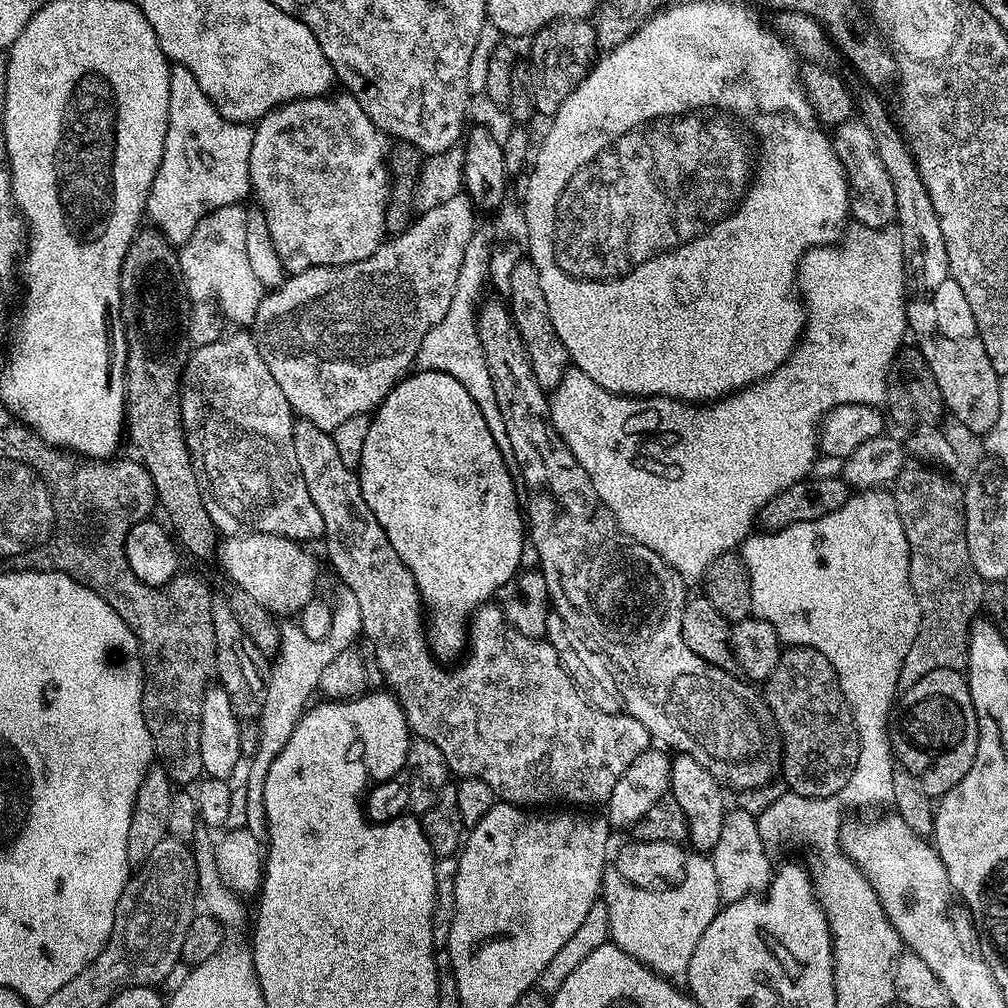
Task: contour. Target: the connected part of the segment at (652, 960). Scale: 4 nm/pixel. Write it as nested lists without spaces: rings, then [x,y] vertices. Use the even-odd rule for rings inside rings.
[[[701,852],[685,857],[684,876],[671,888],[636,887],[623,878],[615,863],[609,862],[603,868],[600,900],[607,910],[611,943],[675,984],[687,981],[694,949],[722,907],[714,864]]]

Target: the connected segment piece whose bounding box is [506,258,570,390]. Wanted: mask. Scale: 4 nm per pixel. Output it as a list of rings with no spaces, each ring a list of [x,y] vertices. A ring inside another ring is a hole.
[[[521,258],[511,271],[506,303],[511,311],[512,321],[518,326],[518,334],[526,346],[530,370],[534,370],[534,378],[538,378],[538,386],[545,390],[558,387],[570,367],[568,351],[566,346],[562,346],[562,338],[558,338],[558,330],[554,330],[554,322],[550,322],[546,294],[542,294],[542,282],[538,279],[538,270],[532,265],[531,259]]]

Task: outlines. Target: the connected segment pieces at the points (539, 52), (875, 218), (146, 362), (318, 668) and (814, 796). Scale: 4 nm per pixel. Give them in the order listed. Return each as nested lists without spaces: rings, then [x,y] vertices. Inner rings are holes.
[[[562,18],[542,26],[531,37],[532,44],[532,82],[530,91],[535,111],[545,118],[555,116],[564,99],[574,91],[592,69],[597,59],[598,39],[595,27],[587,19]]]
[[[853,118],[844,124],[835,125],[830,141],[848,183],[848,210],[851,219],[857,224],[865,224],[867,228],[887,228],[895,225],[893,183],[890,182],[890,175],[886,174],[886,169],[878,158],[877,147],[870,130],[863,125],[860,118]]]
[[[151,226],[137,232],[130,242],[130,250],[126,250],[126,258],[120,271],[120,313],[123,318],[124,336],[127,338],[127,437],[130,436],[133,446],[140,451],[138,460],[144,464],[153,479],[159,507],[168,511],[173,524],[171,527],[174,532],[176,527],[175,535],[179,543],[185,549],[188,547],[196,556],[208,556],[211,552],[213,555],[218,548],[218,531],[203,506],[196,468],[192,465],[192,456],[188,453],[181,420],[180,385],[190,353],[189,343],[182,339],[182,329],[189,321],[190,297],[184,286],[179,251],[167,240],[163,232],[158,232]]]
[[[341,587],[340,593],[336,596],[336,609],[332,612],[332,625],[328,633],[321,640],[315,640],[307,636],[296,624],[281,623],[280,627],[280,650],[274,657],[270,682],[266,690],[266,702],[262,706],[258,717],[258,729],[260,742],[258,752],[250,760],[248,783],[243,789],[244,792],[244,820],[243,823],[255,836],[264,838],[268,834],[268,823],[266,822],[266,774],[270,774],[270,764],[290,742],[290,734],[294,734],[294,726],[299,722],[309,707],[312,692],[320,687],[322,670],[342,654],[342,650],[353,647],[362,632],[362,614],[358,610],[358,598],[348,588]]]
[[[788,646],[781,651],[778,666],[774,666],[774,674],[766,681],[762,695],[772,711],[776,729],[780,731],[782,745],[782,780],[792,787],[791,795],[805,800],[825,800],[836,796],[842,786],[850,782],[850,774],[854,774],[854,766],[858,766],[858,730],[854,726],[854,718],[850,706],[840,689],[834,666],[821,652],[813,648]]]

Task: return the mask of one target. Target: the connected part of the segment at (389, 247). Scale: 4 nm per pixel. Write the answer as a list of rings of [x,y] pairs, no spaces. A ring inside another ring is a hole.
[[[459,194],[450,198],[449,201],[442,202],[441,205],[434,206],[433,209],[421,211],[417,216],[417,220],[401,236],[396,236],[393,240],[392,237],[385,239],[384,243],[380,245],[380,249],[374,254],[370,254],[370,258],[331,268],[308,268],[305,272],[289,275],[280,287],[271,289],[261,299],[261,304],[256,312],[254,335],[258,350],[262,354],[262,362],[266,362],[266,366],[270,366],[270,374],[274,374],[274,382],[278,382],[282,394],[286,394],[286,402],[290,402],[293,413],[299,419],[309,420],[323,432],[335,433],[336,428],[342,427],[347,420],[352,420],[355,416],[362,415],[363,412],[371,413],[376,409],[386,398],[388,391],[395,386],[397,380],[401,379],[415,365],[416,355],[422,346],[422,338],[426,338],[430,329],[438,326],[438,322],[442,322],[446,318],[450,298],[454,298],[454,282],[458,282],[458,270],[462,267],[462,254],[472,241],[472,237],[478,232],[478,228],[476,228],[478,212],[472,207],[472,202],[467,195]]]

